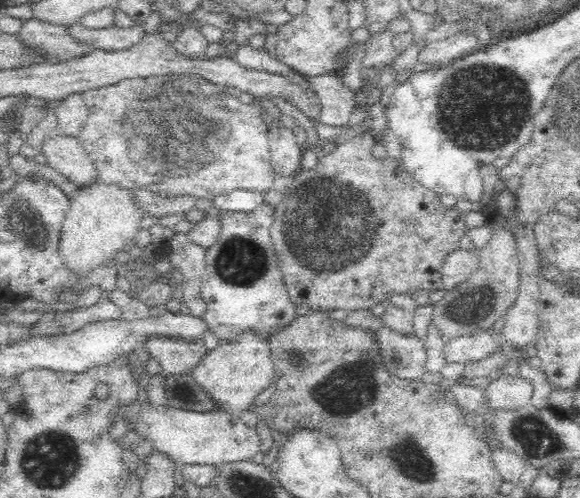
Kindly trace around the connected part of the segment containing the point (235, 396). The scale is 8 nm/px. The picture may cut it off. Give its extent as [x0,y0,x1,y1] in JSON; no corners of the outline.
[189,331,274,414]

